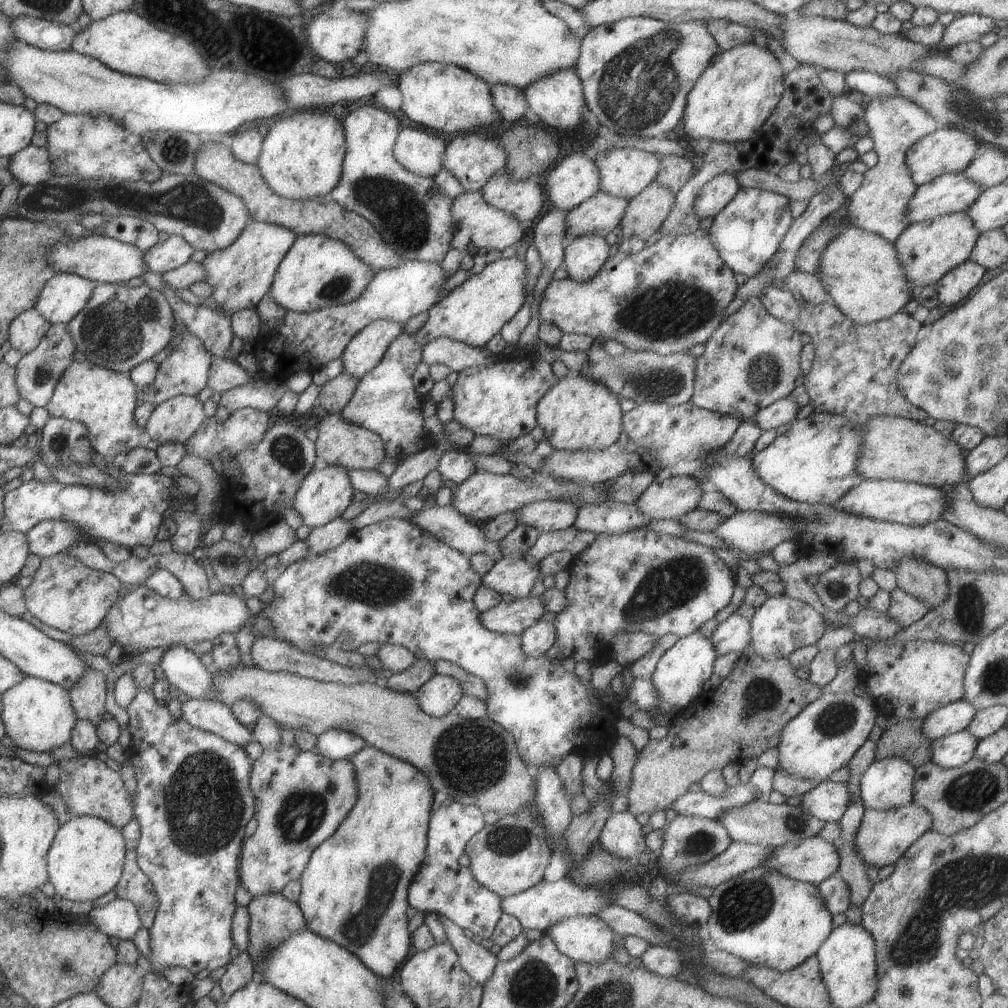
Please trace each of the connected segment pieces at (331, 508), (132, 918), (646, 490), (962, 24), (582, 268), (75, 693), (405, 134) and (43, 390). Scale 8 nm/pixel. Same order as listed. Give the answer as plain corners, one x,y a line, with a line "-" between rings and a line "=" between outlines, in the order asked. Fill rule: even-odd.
319,464
304,478
298,495
294,498
293,508
302,516
304,525
314,529
341,517
353,503
354,491
348,469
339,465
=
125,899
112,900
102,908
93,908
89,920
108,936
132,941
136,932
143,927
136,906
=
671,474
659,475
646,482
641,495
634,502
635,506
652,519
680,519
699,506
702,491
701,482
694,477
675,476
=
964,15
945,28
941,46
950,49
961,43
978,41
984,34
994,29
995,21
992,18
979,15
=
583,235
572,238
564,254
568,277
576,281
591,280
609,258
609,250
604,237
=
87,667
84,675
73,685
69,696
78,719
90,720
96,726
102,721
100,716
106,711
107,677
103,672
=
401,128
394,157
408,171
436,177
445,160
446,142
426,128
=
69,324
52,325
38,347
24,355
15,367
15,382
19,397
28,400
34,407
47,407
63,373
73,364
73,356
76,352
74,340
69,332

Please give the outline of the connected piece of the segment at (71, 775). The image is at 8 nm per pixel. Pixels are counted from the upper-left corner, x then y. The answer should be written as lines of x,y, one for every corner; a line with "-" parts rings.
84,755
75,760
58,762
60,779
54,788
60,793
71,817
89,815
107,821
118,829
122,829
134,817
134,804
119,772
106,766
95,755

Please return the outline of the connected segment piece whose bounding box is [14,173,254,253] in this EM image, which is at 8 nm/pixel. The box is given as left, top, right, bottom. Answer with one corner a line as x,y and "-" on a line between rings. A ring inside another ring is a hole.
164,173
154,183
122,181
113,177
78,179
52,175
48,181
23,185
18,192
18,217
34,223
72,223
89,213
139,217
152,222
159,232
179,235
196,250
207,253
231,246
254,221
244,202
232,192
192,175

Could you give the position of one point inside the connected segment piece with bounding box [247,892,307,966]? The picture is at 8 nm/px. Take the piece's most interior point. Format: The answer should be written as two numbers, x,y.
274,918

